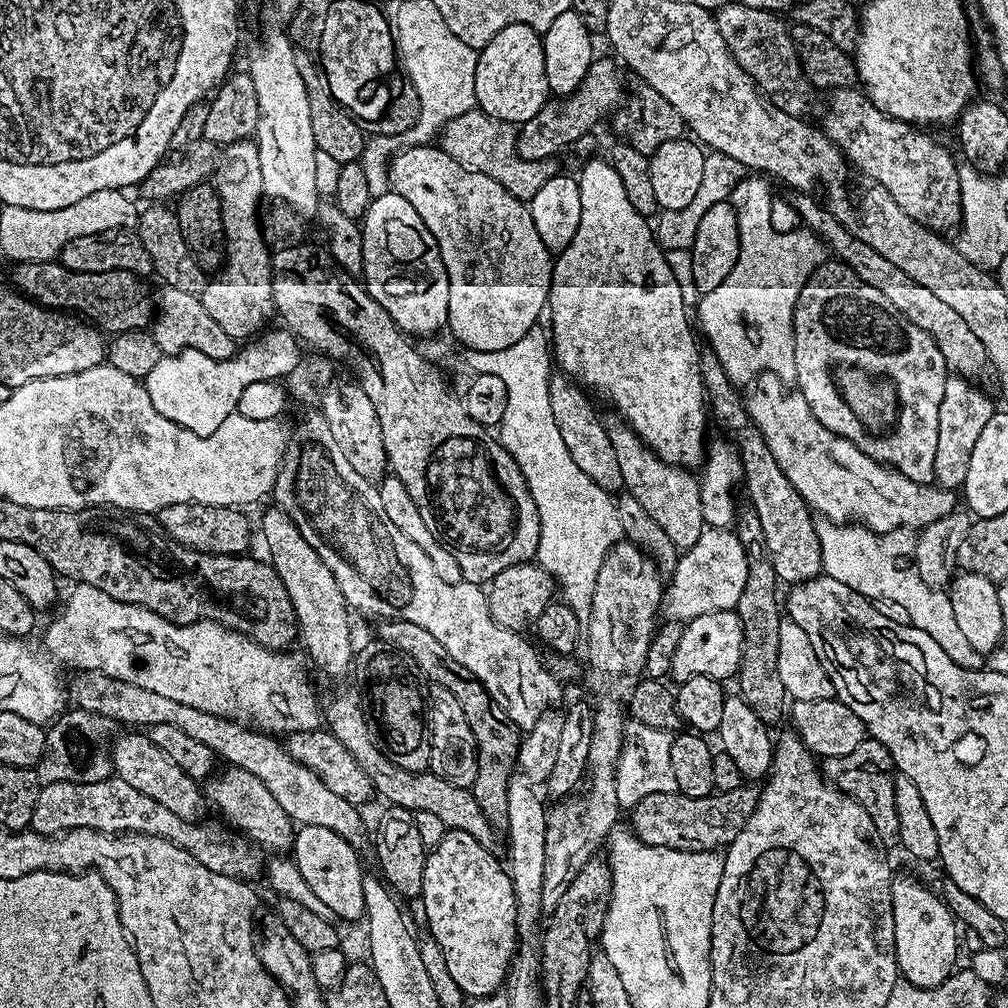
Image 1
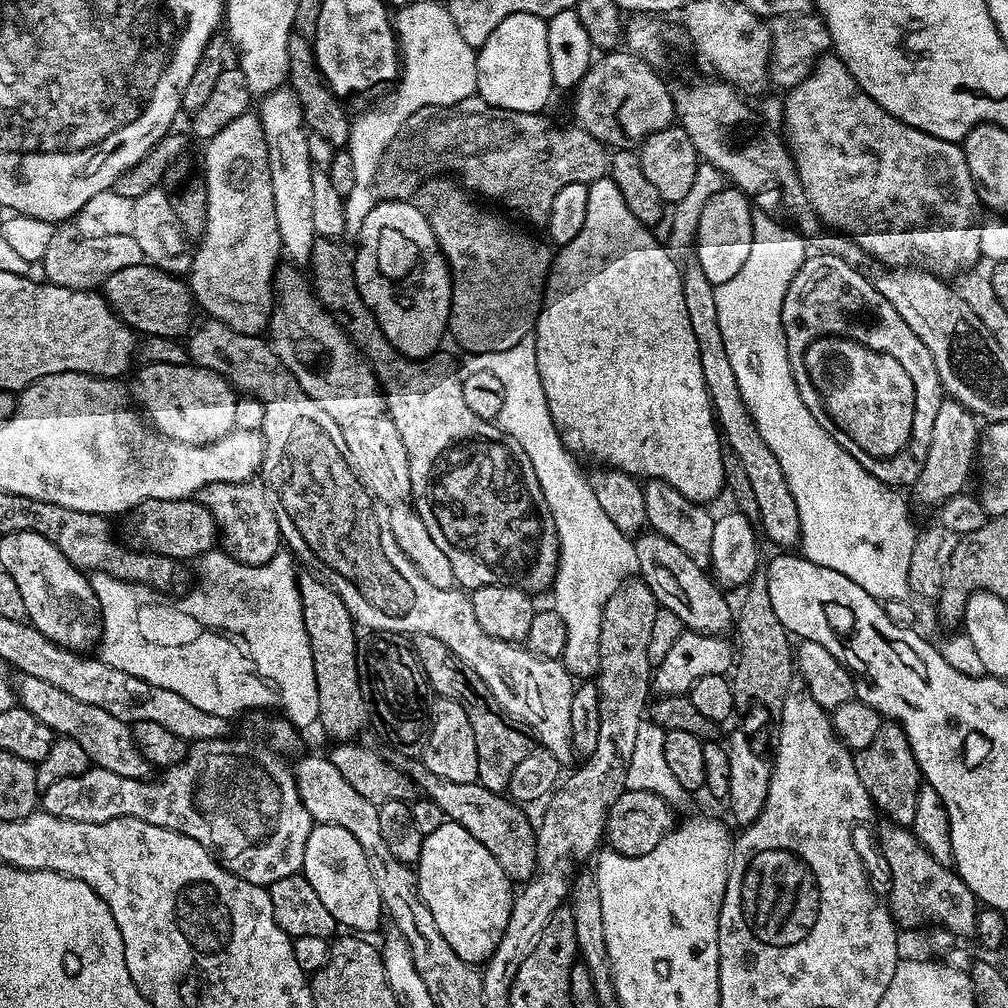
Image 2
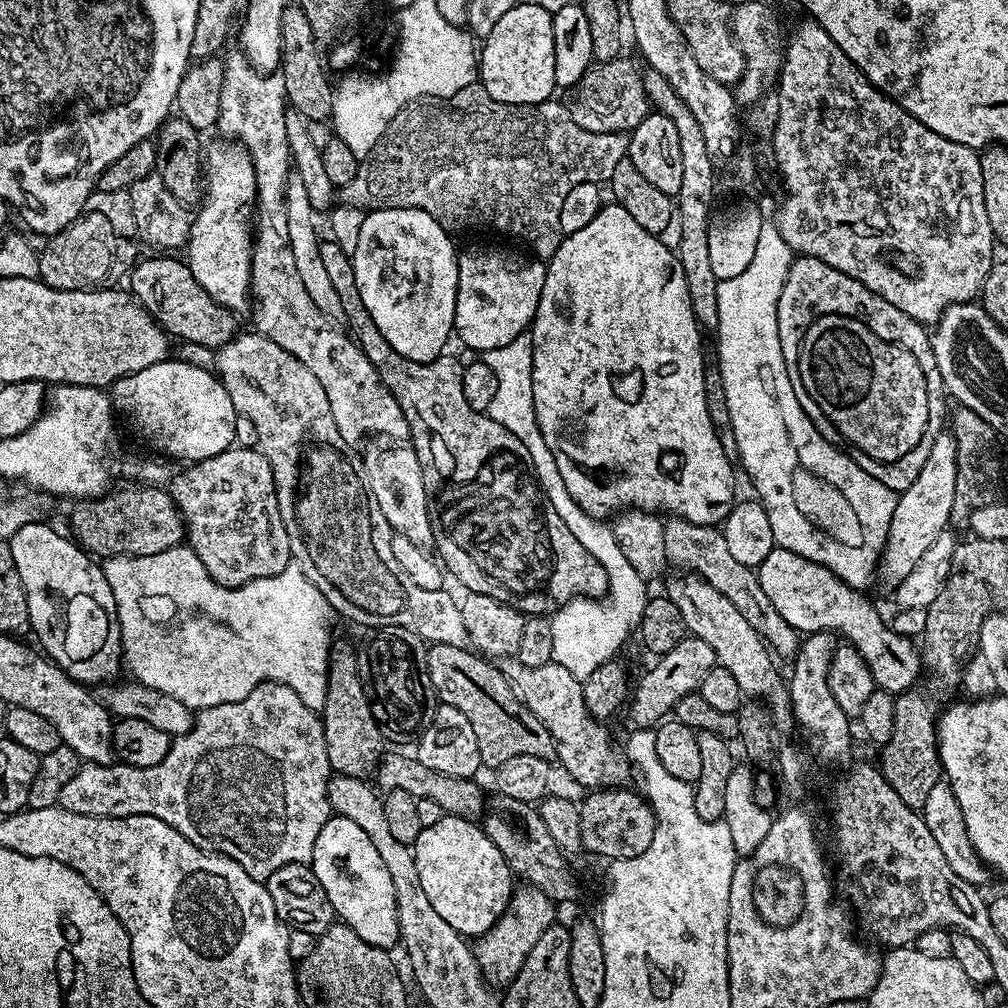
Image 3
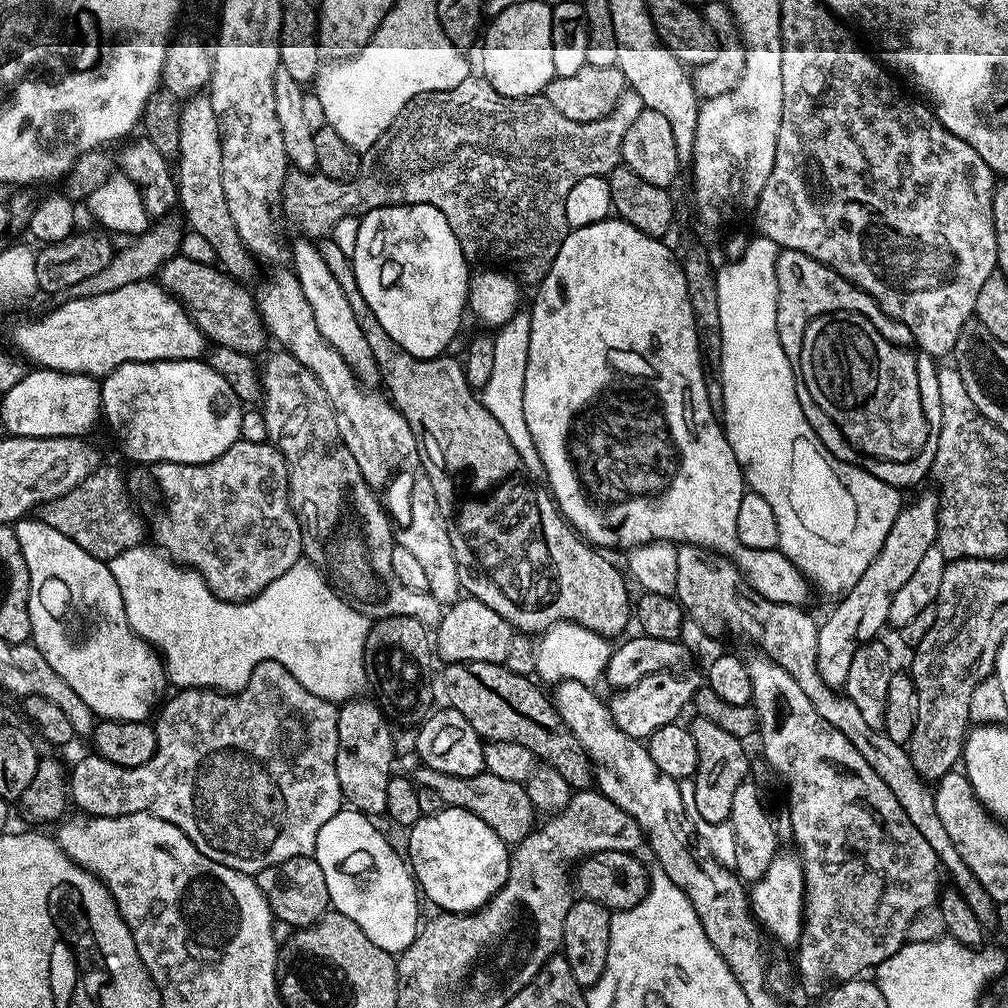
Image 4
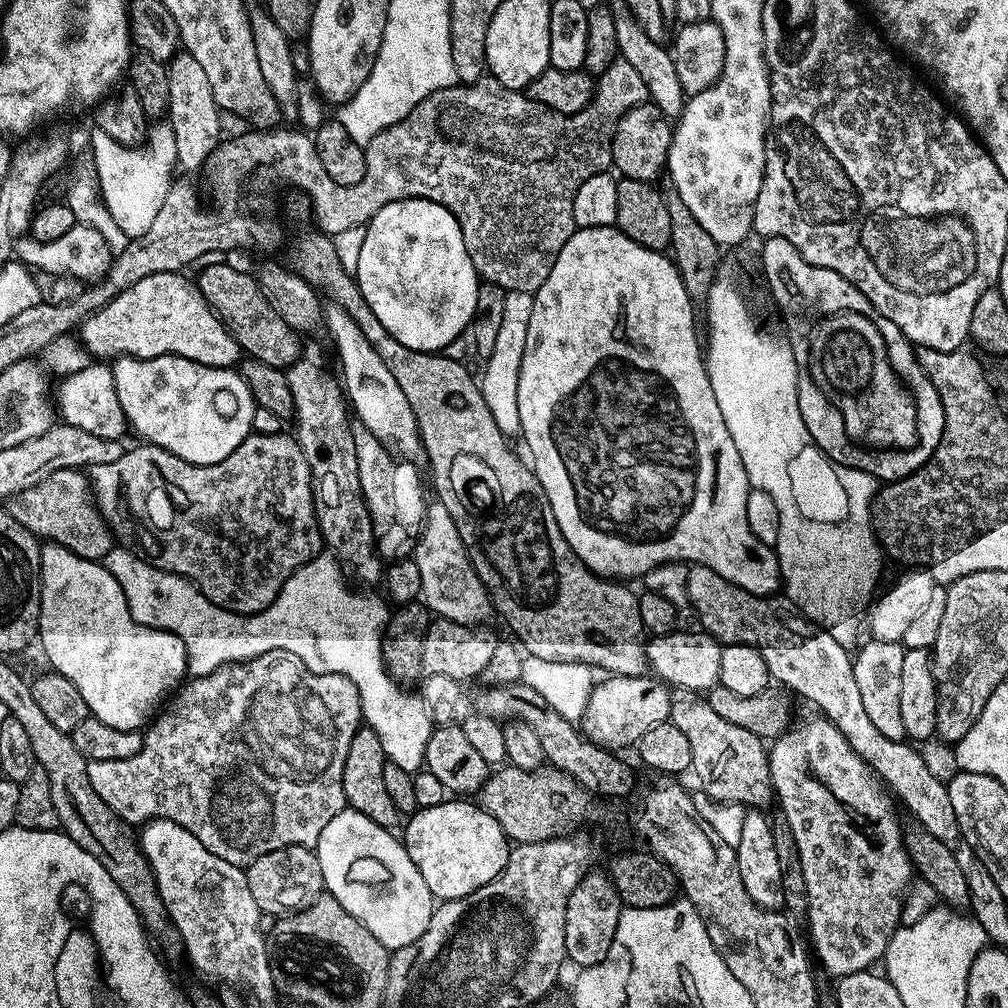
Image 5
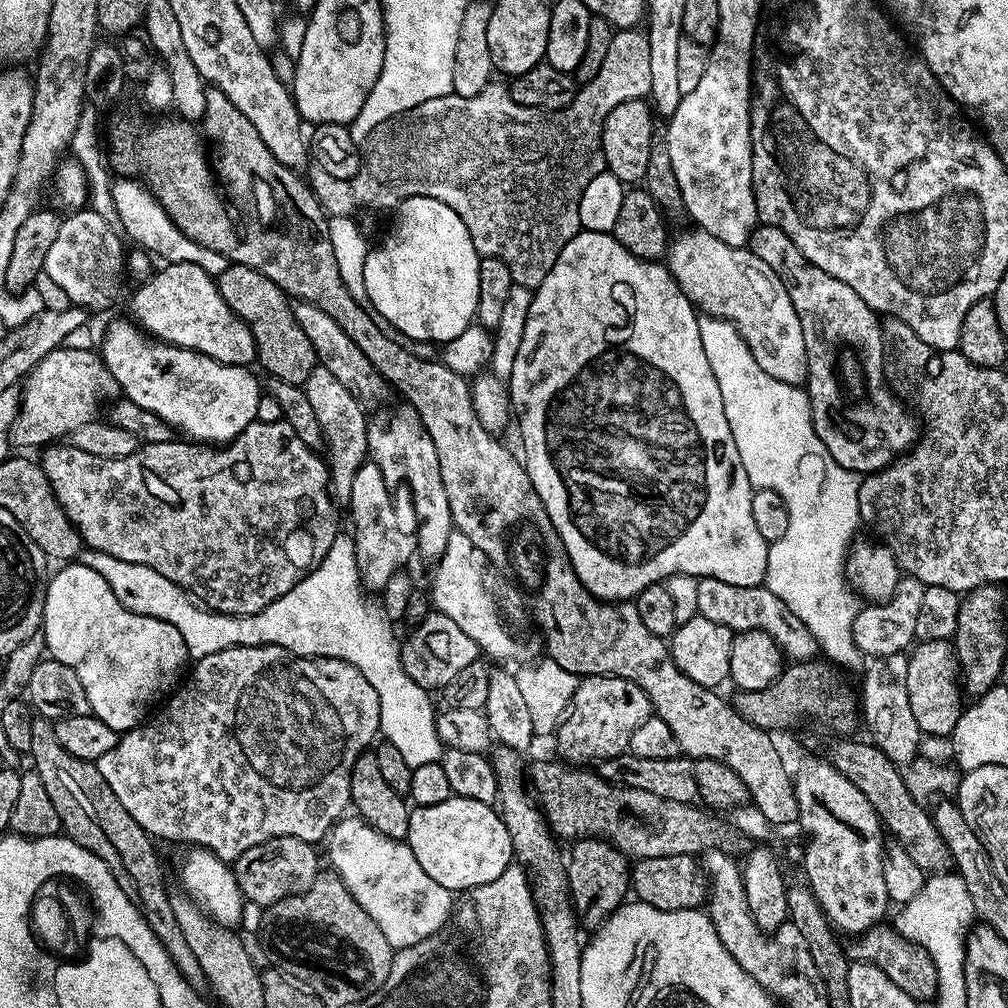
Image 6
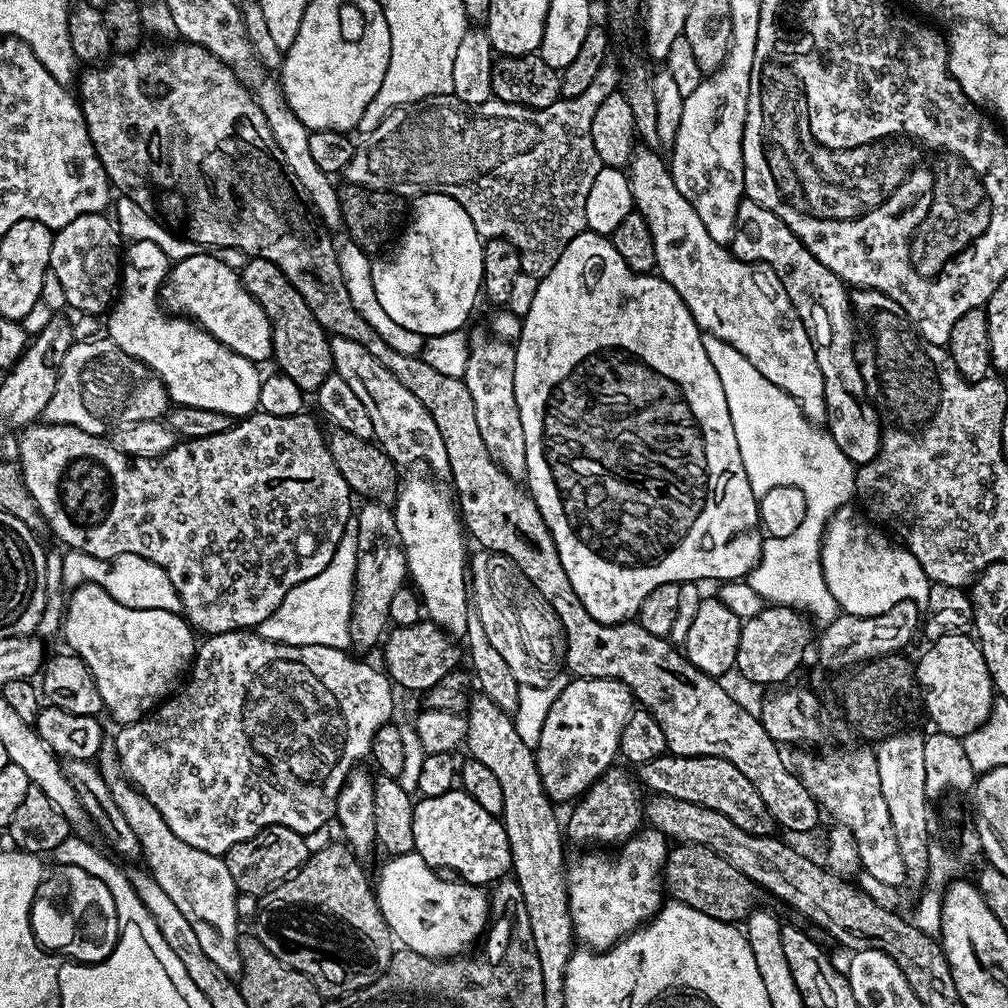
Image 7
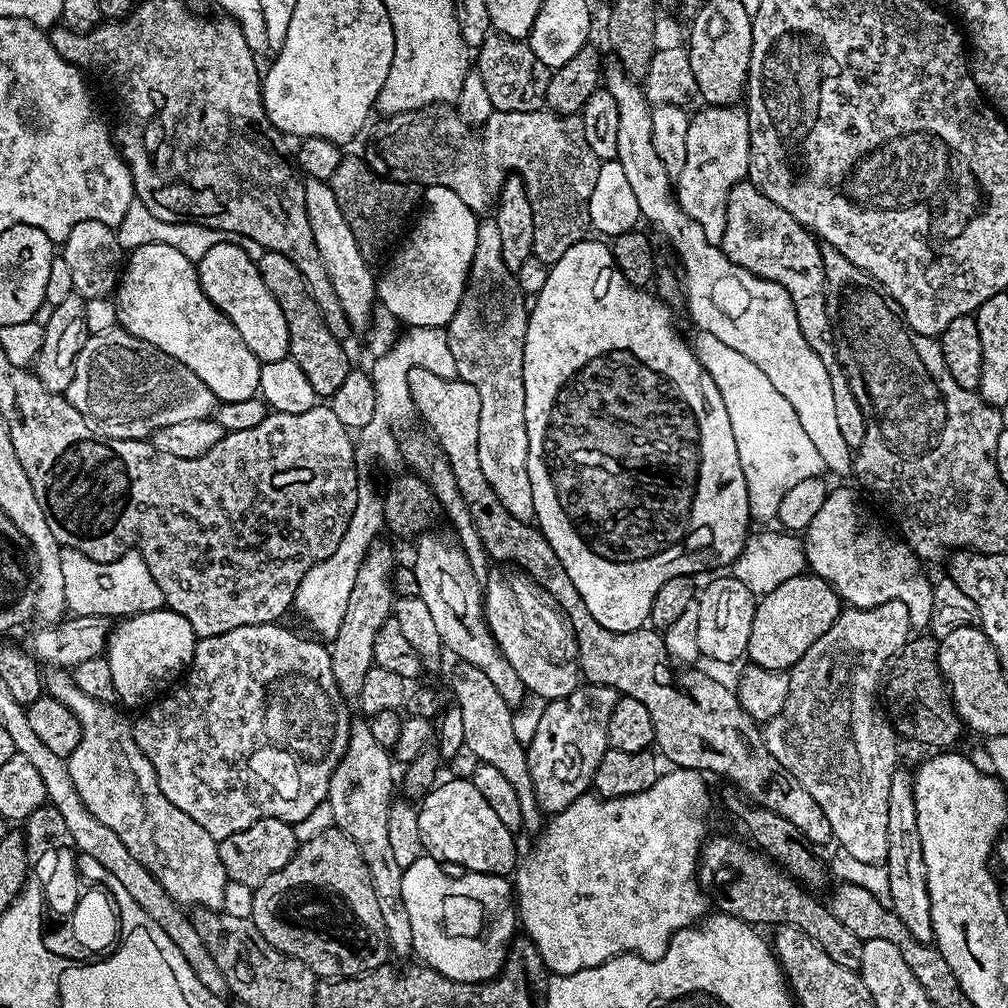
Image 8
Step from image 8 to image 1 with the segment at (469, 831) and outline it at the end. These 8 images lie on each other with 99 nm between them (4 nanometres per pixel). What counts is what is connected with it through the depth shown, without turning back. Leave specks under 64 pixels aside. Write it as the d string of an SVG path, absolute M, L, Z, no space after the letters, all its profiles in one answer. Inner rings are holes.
M451 830L426 855L422 882L424 916L432 931L431 939L446 958L450 978L458 982L468 998L501 991L518 947L514 886L507 867L496 859L470 834Z

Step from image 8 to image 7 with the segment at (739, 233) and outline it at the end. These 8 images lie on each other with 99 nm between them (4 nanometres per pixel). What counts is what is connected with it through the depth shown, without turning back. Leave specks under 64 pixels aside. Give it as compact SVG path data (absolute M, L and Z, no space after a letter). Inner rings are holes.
M747 198L741 200L738 206L736 229L730 251L736 259L745 260L747 264L765 264L767 268L774 270L774 274L778 274L782 286L786 286L786 290L806 326L808 337L812 339L812 345L818 358L818 370L822 370L822 378L826 386L826 410L828 411L826 431L834 438L838 450L842 450L842 454L846 454L846 458L850 458L853 464L859 466L870 462L880 449L880 415L870 412L866 408L868 400L862 400L862 398L868 398L868 395L864 389L862 374L856 361L858 329L852 314L850 292L844 281L838 279L830 270L826 270L826 266L822 266L822 262L818 262L818 258L814 258L814 254L810 254L810 250L806 250L806 246L793 234L790 226L786 226L786 222L782 222L782 218L770 214L770 210L758 206L758 202Z

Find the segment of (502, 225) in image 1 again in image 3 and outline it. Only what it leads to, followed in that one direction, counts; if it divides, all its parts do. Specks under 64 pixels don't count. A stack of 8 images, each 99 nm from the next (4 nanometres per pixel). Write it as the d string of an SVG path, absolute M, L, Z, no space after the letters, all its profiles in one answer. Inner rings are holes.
M464 252L459 253L460 289L456 291L456 327L455 335L468 348L477 354L494 350L498 346L506 346L506 342L514 342L514 338L525 335L529 331L532 319L538 310L538 298L542 298L542 286L546 282L548 265L543 260L531 255L519 256L516 252Z

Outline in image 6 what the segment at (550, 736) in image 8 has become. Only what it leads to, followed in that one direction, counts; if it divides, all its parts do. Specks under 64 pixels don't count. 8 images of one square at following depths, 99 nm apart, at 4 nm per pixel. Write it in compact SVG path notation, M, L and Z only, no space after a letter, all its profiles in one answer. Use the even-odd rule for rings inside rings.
M585 676L577 683L572 703L554 733L556 748L565 761L576 766L587 765L587 760L623 756L628 752L630 734L650 715L652 703L642 686L617 676Z

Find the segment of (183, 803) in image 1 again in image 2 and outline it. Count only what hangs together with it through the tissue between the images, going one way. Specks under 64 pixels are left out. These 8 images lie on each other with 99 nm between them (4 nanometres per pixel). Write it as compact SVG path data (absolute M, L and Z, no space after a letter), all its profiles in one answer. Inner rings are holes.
M21 675L18 684L18 704L25 708L38 722L46 722L56 736L69 736L86 750L89 761L102 770L110 770L110 774L122 774L122 778L147 780L153 775L154 766L144 757L142 750L132 737L131 727L114 714L106 714L106 710L98 710L98 706L86 706L86 702L78 702L78 698L70 698L66 690L58 690L58 686L50 686L50 682L42 682L42 678Z

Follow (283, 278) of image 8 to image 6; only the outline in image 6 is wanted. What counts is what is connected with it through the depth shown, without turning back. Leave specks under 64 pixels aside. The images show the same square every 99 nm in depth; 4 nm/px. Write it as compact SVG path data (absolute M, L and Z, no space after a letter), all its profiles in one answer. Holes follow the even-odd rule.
M229 263L224 267L228 268L222 269L220 276L218 272L215 277L216 285L226 306L230 306L236 316L245 320L254 334L255 359L260 359L260 364L269 372L269 377L304 385L306 378L310 378L312 371L318 367L318 361L314 346L310 346L310 338L306 338L302 326L298 326L298 318L294 318L293 301L288 293L270 278L266 278L266 274L250 266Z

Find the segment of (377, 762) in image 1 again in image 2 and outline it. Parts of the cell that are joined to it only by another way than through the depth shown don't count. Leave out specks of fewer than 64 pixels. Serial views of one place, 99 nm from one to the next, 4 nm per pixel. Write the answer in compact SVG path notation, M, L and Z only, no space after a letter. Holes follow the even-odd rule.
M416 762L410 768L410 775L419 791L429 800L441 807L445 817L451 823L462 826L494 854L494 862L513 882L527 882L536 873L536 828L528 821L528 816L519 803L513 802L507 795L486 790L478 782L463 784L440 780L425 768L423 763ZM524 811L524 812L523 812ZM520 880L520 881L519 881Z

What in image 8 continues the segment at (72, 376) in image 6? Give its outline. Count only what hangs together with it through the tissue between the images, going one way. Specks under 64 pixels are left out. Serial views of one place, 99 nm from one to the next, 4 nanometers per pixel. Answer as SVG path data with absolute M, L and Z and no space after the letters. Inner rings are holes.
M119 326L108 332L89 335L76 359L74 378L66 395L81 414L95 422L99 431L113 440L148 440L159 428L180 422L207 420L218 407L210 386L206 386L206 382L202 382L194 370L178 362L178 358L170 358L170 354L158 350L158 346L142 338L134 338Z

